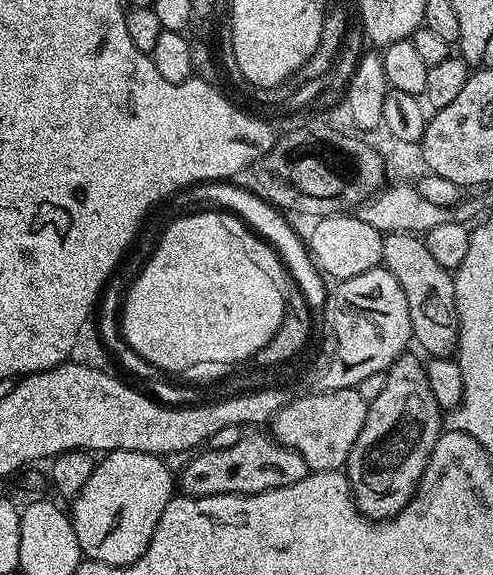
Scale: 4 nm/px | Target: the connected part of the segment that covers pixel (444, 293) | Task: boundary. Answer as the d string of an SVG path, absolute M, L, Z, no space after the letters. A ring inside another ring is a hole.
M388 233L382 238L381 264L404 287L404 299L408 299L408 309L412 315L413 340L418 341L427 358L454 357L458 351L458 312L456 311L456 291L451 270L440 267L432 251L428 251L425 240L412 233Z

